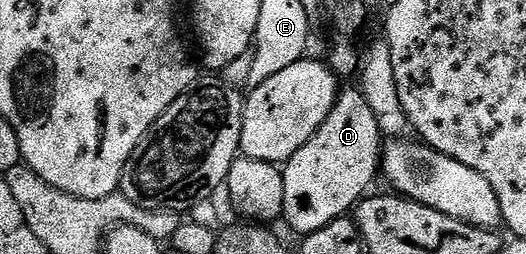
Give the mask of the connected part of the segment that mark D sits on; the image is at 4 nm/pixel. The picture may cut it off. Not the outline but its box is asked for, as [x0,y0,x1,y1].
[283,88,382,236]

